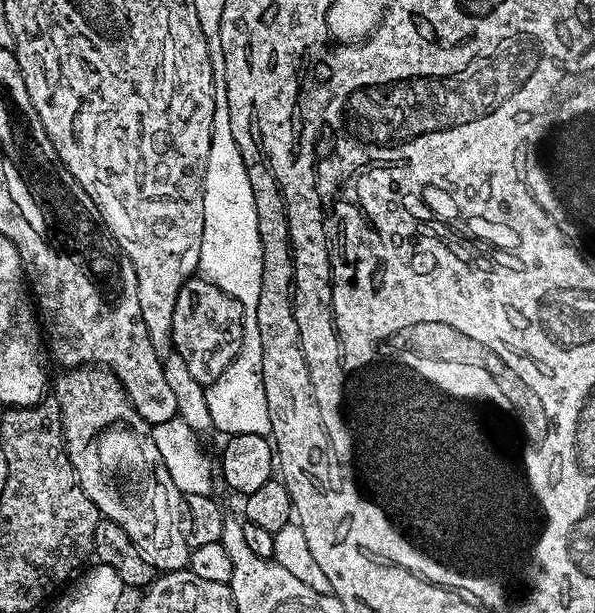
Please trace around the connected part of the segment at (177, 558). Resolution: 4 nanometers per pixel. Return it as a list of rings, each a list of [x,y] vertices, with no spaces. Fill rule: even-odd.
[[[80,366],[60,373],[53,380],[53,399],[59,403],[63,415],[63,443],[67,457],[85,494],[99,507],[106,519],[117,522],[117,526],[129,534],[141,554],[160,573],[184,571],[191,558],[191,549],[179,528],[181,494],[173,478],[169,478],[169,470],[165,470],[157,442],[153,442],[152,425],[147,424],[141,414],[137,414],[121,382],[106,368]]]

